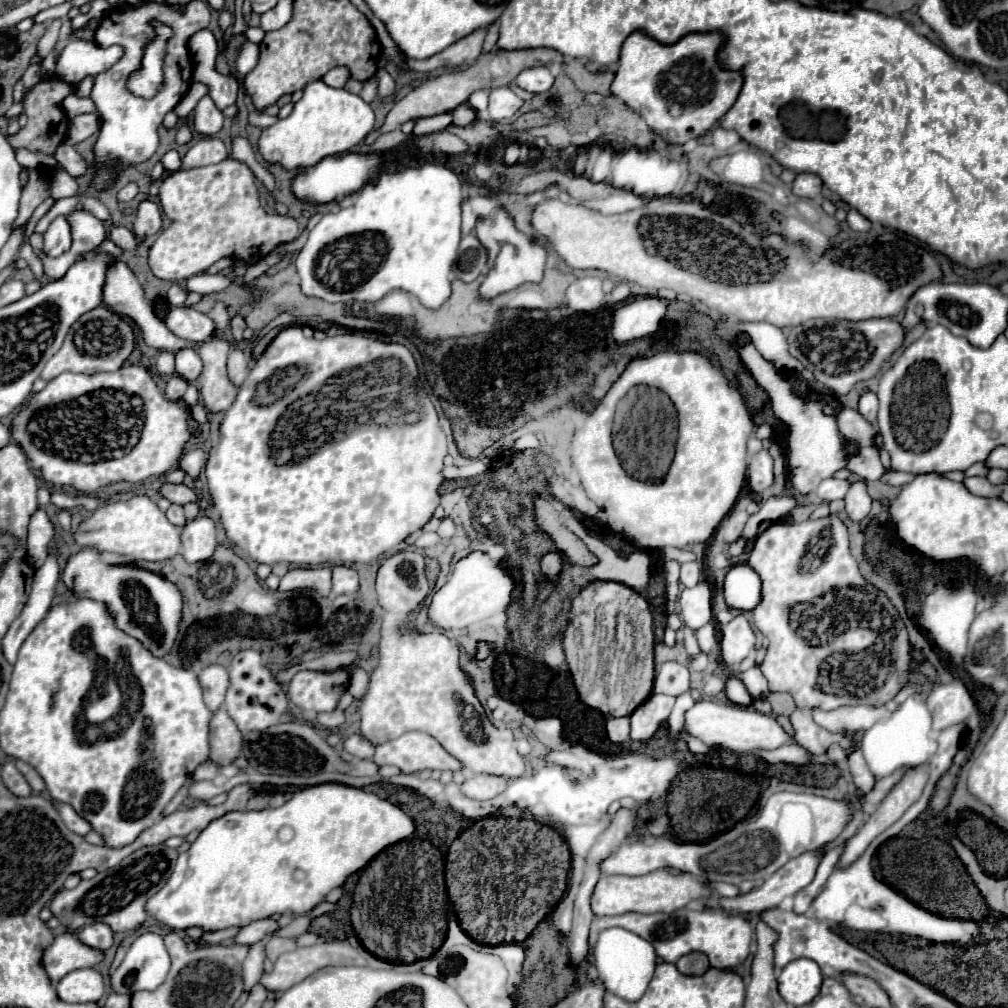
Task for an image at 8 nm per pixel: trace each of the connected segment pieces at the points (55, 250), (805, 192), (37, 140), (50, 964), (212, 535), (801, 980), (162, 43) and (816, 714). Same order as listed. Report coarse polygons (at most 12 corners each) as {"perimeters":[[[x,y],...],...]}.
{"perimeters":[[[58,216],[44,232],[42,252],[56,258],[72,246],[68,216]],[[798,174],[792,186],[796,196],[816,198],[822,180],[816,174]],[[60,78],[34,86],[24,102],[26,128],[14,148],[54,154],[68,130],[60,110],[72,86]],[[66,932],[42,954],[56,984],[68,972],[96,966],[104,954]],[[214,520],[182,528],[182,556],[204,562],[218,546]],[[800,958],[778,976],[788,1004],[804,1006],[820,992],[816,962]],[[152,22],[158,38],[144,52],[128,90],[152,98],[162,88],[162,58],[172,30]],[[846,706],[812,710],[814,722],[830,732],[866,732],[882,708]]]}

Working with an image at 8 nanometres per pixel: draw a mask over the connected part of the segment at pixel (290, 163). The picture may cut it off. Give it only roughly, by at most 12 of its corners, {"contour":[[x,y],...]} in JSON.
{"contour":[[312,80],[258,152],[300,170],[360,144],[374,112]]}

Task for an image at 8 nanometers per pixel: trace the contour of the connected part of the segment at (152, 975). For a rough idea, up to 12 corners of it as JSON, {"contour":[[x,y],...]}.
{"contour":[[146,932],[110,976],[116,994],[156,990],[170,970],[162,936]]}

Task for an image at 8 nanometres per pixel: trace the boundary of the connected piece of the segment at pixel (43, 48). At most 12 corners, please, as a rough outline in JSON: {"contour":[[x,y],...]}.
{"contour":[[54,20],[38,44],[38,58],[44,60],[56,46],[60,20]]}

